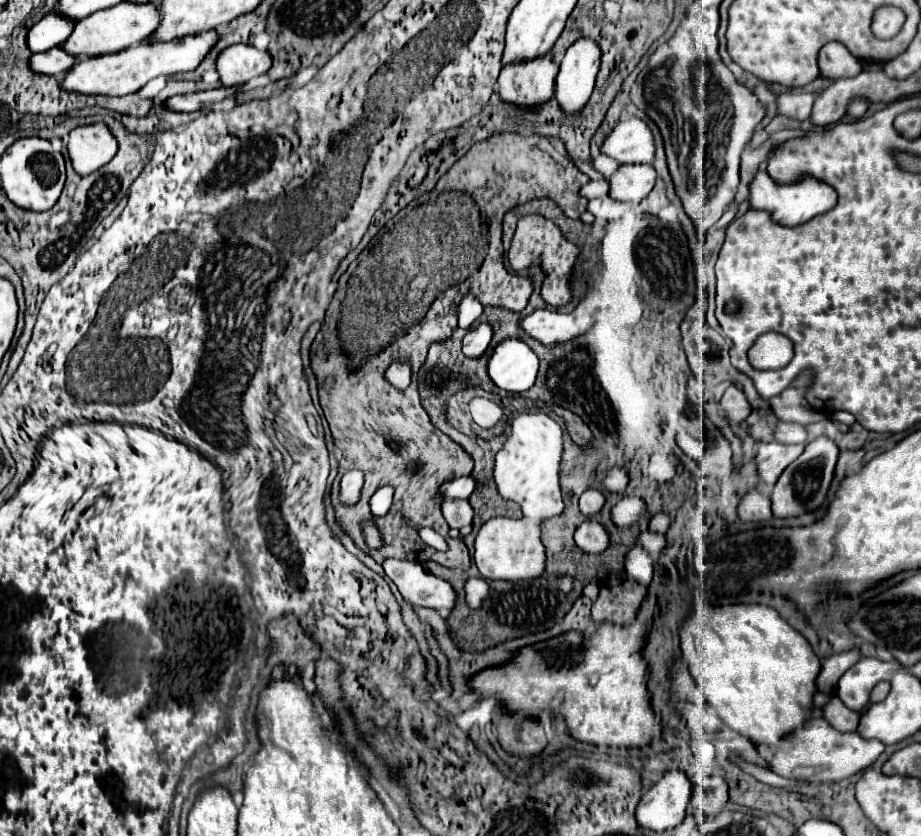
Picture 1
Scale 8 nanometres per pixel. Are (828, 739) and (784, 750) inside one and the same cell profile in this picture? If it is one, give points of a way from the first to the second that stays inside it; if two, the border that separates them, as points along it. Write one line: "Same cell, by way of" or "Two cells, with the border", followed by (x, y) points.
Same cell, by way of (786, 748)

